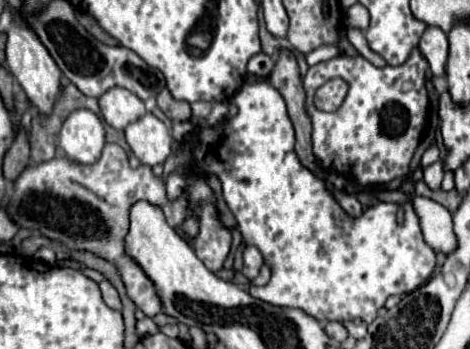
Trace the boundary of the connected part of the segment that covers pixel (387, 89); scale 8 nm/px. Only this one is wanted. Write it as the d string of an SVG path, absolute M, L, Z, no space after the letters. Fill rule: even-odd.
M415 48L407 62L401 66L377 68L363 56L351 58L339 54L309 68L303 86L307 92L307 112L313 122L313 154L323 170L329 172L331 166L331 170L339 174L351 174L361 186L387 184L395 178L407 176L411 158L421 140L429 104L425 90L425 58ZM407 62L419 62L419 66ZM337 76L349 82L343 106L335 112L317 110L313 104L315 90L325 84L325 78Z

